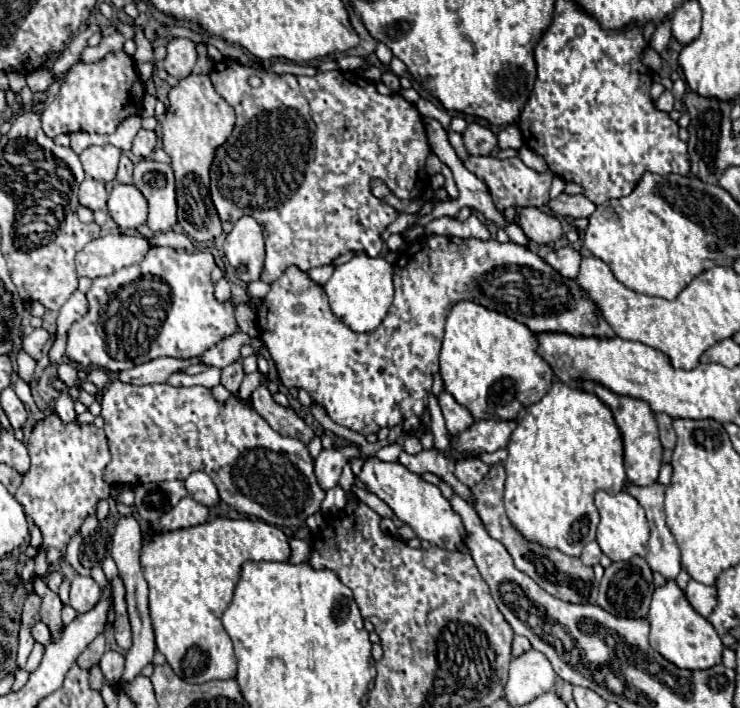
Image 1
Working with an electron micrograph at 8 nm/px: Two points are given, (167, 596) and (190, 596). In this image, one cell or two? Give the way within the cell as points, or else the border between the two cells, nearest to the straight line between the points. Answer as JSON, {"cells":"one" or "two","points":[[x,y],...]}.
{"cells":"one","points":[[172,593]]}

